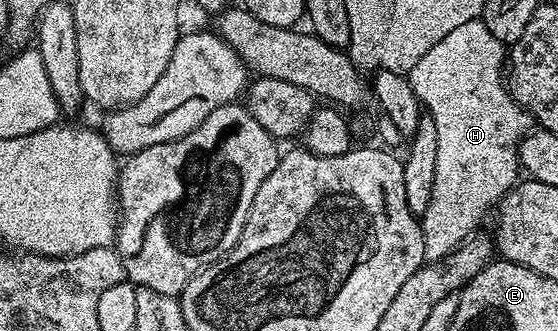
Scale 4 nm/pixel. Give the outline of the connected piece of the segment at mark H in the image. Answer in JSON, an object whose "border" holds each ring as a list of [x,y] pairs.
{"border":[[[472,19],[467,21],[467,25],[459,25],[452,33],[447,33],[439,45],[430,49],[424,57],[419,57],[419,65],[412,67],[407,72],[409,83],[414,89],[415,97],[420,105],[435,121],[435,130],[439,133],[439,154],[435,161],[435,185],[431,185],[431,201],[427,201],[427,209],[419,216],[421,232],[423,233],[423,249],[425,250],[426,260],[432,261],[441,259],[445,255],[451,254],[455,248],[466,239],[470,238],[478,230],[477,222],[489,211],[489,206],[500,204],[501,200],[513,190],[518,182],[519,162],[518,162],[518,144],[531,131],[531,116],[526,110],[513,100],[507,86],[507,79],[503,72],[507,67],[507,47],[506,44],[499,42],[487,29],[487,25],[481,19]]]}

